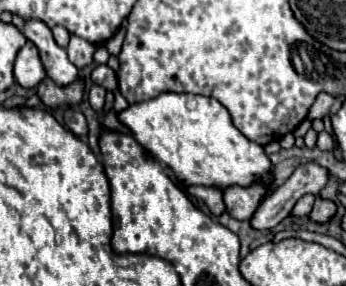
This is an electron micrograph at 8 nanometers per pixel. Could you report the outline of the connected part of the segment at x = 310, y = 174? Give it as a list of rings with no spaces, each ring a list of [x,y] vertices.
[[[306,162],[296,168],[296,172],[274,192],[252,216],[252,226],[256,230],[270,230],[280,224],[290,212],[296,200],[304,194],[318,194],[328,182],[328,170],[316,162]]]

